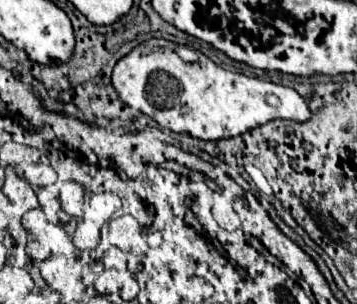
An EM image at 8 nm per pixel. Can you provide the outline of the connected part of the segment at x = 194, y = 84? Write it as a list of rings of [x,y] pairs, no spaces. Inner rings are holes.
[[[151,38],[133,48],[113,68],[113,86],[117,88],[119,98],[127,106],[151,116],[161,126],[203,140],[221,140],[239,136],[245,130],[257,128],[275,118],[305,122],[311,116],[307,102],[293,88],[227,72],[207,56],[199,56],[197,62],[183,62],[175,48],[175,42]],[[147,44],[159,44],[159,50],[143,54]]]

